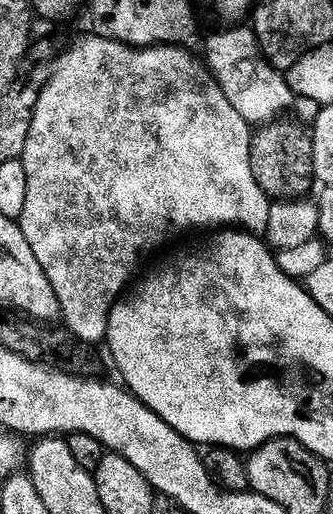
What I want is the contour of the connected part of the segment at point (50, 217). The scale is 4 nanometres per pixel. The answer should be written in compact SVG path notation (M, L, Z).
M99 33L91 34L74 40L61 55L59 52L48 82L38 93L38 101L34 105L24 148L19 157L26 175L26 201L22 201L22 213L18 222L26 245L30 245L34 261L50 283L59 318L64 318L64 323L68 326L67 334L81 343L96 345L104 339L108 328L108 310L121 298L123 291L120 290L135 273L144 251L158 246L163 239L168 239L179 231L190 230L191 227L224 229L231 225L251 233L263 232L270 200L258 181L254 181L254 173L250 173L250 125L234 110L234 105L226 101L226 93L222 93L222 89L216 84L216 78L199 58L196 60L188 52L187 46L158 43L150 47L132 47L129 43L119 43L116 39L107 39Z

